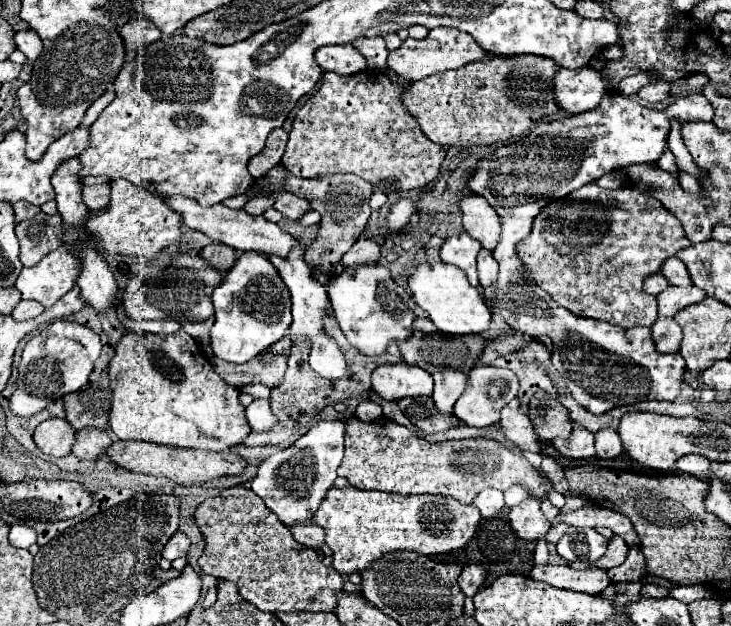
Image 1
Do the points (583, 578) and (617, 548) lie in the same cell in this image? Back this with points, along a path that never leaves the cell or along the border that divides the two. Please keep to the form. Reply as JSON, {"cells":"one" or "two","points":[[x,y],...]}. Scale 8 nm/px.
{"cells":"two","points":[[568,563],[571,567],[574,567],[575,569],[600,567],[601,569],[607,570]]}

